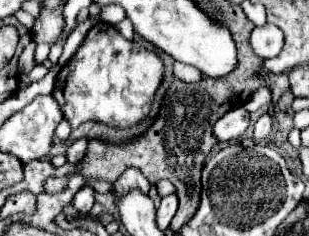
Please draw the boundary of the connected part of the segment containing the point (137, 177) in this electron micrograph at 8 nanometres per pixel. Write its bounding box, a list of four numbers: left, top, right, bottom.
[113,167,151,195]

